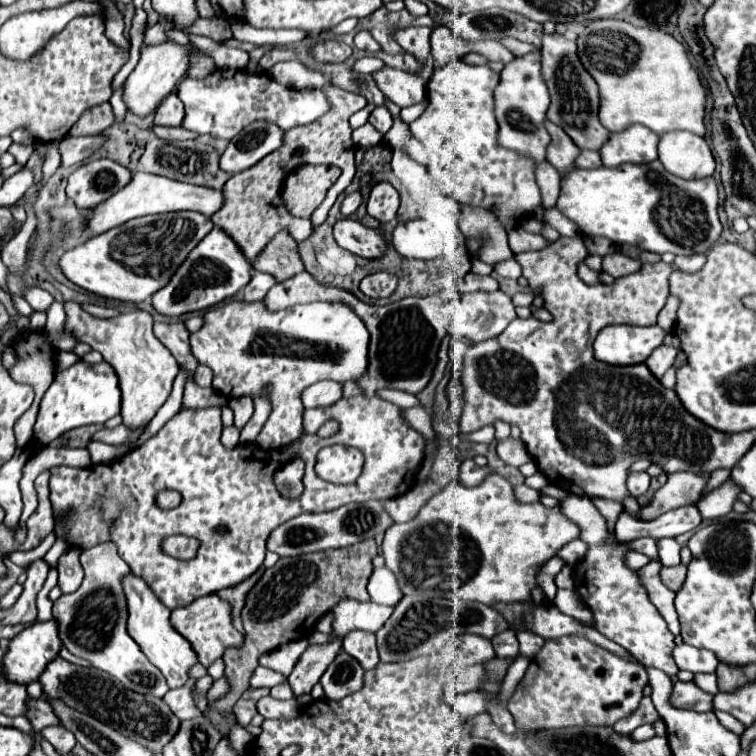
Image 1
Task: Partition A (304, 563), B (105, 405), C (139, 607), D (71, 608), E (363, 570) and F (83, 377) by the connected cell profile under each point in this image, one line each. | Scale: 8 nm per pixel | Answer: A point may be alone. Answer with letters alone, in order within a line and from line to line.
A E
B F
C
D

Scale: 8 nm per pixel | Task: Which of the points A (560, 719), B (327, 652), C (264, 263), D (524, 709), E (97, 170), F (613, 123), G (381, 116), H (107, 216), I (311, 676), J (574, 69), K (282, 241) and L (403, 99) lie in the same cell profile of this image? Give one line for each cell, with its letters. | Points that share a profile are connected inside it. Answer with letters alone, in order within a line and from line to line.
A D
B I
C K
E
F
G
H
J
L

